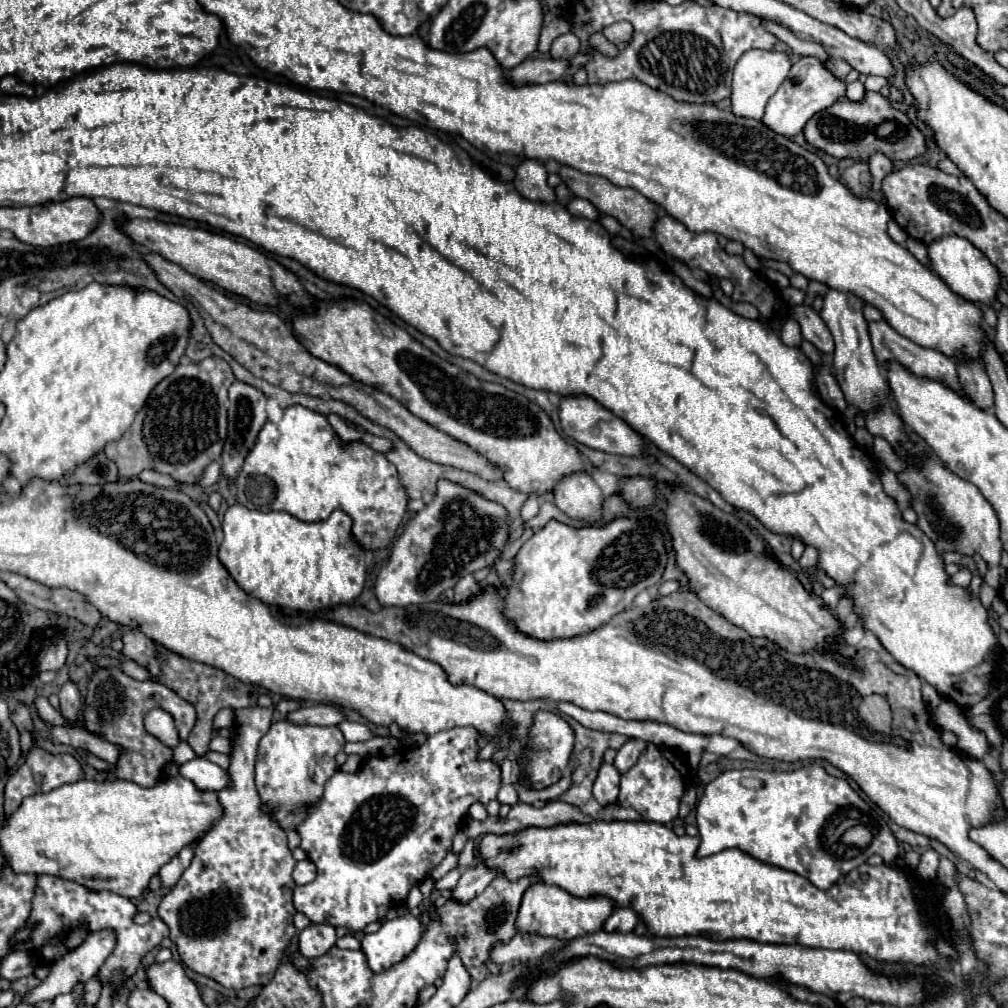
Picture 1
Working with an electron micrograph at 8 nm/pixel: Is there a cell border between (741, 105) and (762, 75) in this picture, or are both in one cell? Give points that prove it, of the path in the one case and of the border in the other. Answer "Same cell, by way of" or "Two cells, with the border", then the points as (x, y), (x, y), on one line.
Same cell, by way of (753, 88)

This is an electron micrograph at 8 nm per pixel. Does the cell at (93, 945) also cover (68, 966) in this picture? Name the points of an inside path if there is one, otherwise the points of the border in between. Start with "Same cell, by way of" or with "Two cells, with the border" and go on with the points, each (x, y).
Same cell, by way of (79, 959)

